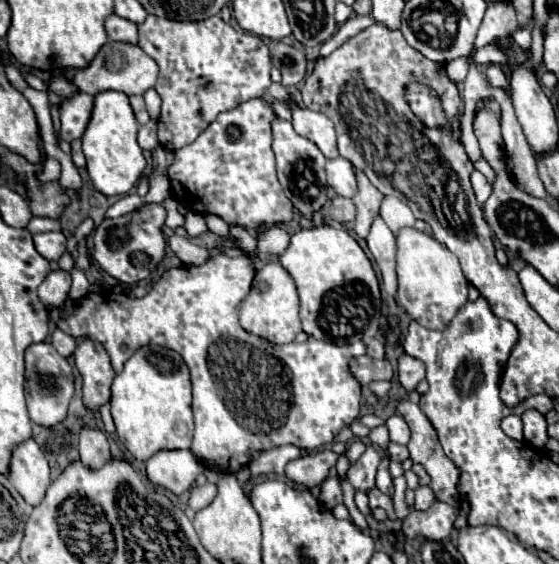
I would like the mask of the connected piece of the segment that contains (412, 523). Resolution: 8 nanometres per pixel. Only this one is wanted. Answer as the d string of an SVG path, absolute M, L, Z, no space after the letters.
M436 501L428 511L412 511L402 521L402 535L408 539L422 537L428 541L442 541L450 535L454 527L454 507L442 501Z

